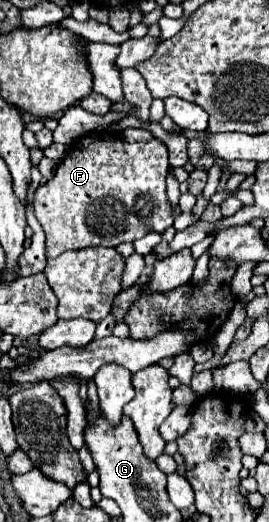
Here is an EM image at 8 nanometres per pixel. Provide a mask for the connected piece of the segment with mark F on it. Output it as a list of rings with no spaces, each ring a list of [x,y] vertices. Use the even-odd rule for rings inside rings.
[[[95,132],[77,140],[69,152],[55,176],[35,194],[35,218],[47,236],[47,258],[89,246],[115,248],[173,224],[173,206],[165,192],[167,148],[161,140],[129,143],[113,132]]]

